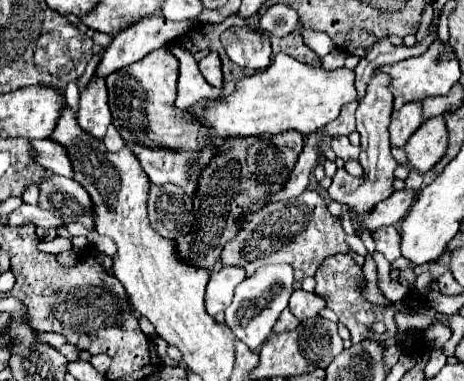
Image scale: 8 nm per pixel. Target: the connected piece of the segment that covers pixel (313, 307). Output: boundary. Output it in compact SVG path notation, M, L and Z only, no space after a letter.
M294 290L294 294L290 296L290 312L298 318L298 320L306 320L306 318L314 318L318 316L318 310L324 308L326 302L322 298L318 298L316 294L304 292L304 290Z

